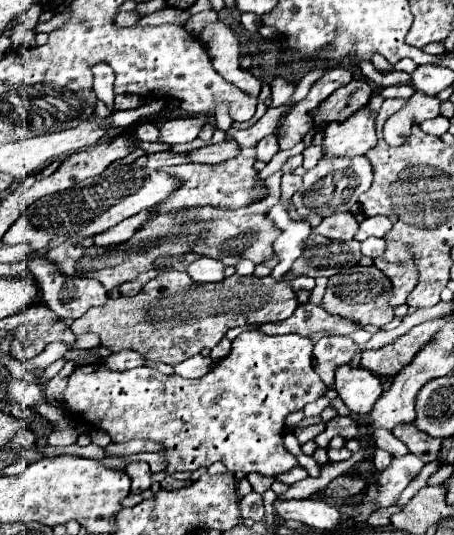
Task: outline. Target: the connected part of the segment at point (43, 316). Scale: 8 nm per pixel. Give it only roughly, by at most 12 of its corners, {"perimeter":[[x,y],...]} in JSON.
{"perimeter":[[31,305],[23,311],[25,351],[41,353],[51,341],[75,343],[65,323],[51,327],[51,309]]}

